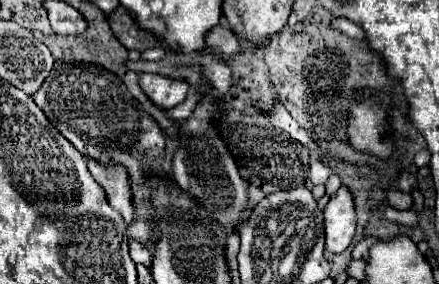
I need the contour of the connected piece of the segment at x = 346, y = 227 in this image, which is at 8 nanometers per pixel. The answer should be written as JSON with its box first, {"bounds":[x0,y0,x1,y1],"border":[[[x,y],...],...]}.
{"bounds":[324,186,356,254],"border":[[[340,186],[324,208],[326,252],[342,254],[350,246],[354,230],[356,230],[356,210],[352,194],[346,186]]]}

